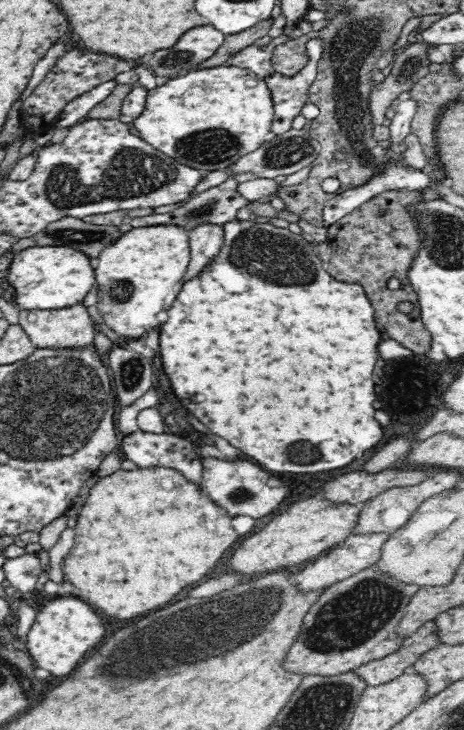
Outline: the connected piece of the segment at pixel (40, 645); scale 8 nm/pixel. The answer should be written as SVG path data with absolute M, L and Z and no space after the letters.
M56 595L52 600L43 600L36 620L30 626L23 642L36 667L48 670L54 676L66 676L104 638L104 634L106 626L102 618L98 618L98 614L86 602L76 595Z

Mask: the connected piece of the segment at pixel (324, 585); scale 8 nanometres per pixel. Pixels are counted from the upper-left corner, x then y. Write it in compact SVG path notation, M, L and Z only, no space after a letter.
M374 533L367 535L348 535L347 538L334 547L327 554L320 555L312 560L312 563L306 565L304 568L299 569L293 576L293 580L297 584L297 590L300 593L308 592L322 592L338 584L341 580L350 578L353 574L364 570L365 568L372 567L372 564L378 560L380 556L380 548L383 542L388 538L386 533Z

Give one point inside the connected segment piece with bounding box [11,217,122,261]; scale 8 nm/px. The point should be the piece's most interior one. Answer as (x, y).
(68, 232)

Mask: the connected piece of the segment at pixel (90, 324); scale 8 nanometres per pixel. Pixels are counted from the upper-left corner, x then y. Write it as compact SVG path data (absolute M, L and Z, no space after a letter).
M83 302L74 306L45 311L20 311L19 325L27 332L32 344L38 348L80 348L93 344L96 324Z

